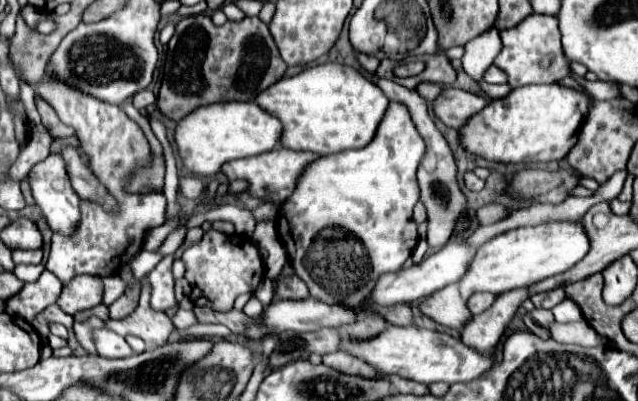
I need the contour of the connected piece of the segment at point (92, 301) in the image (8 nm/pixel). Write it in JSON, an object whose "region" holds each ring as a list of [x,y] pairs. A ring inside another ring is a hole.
{"region":[[[78,276],[68,286],[64,286],[58,298],[58,306],[74,316],[76,312],[98,306],[102,302],[102,292],[104,284],[98,276]]]}

